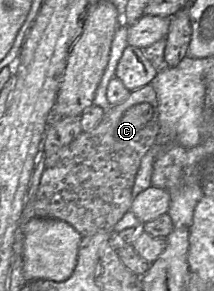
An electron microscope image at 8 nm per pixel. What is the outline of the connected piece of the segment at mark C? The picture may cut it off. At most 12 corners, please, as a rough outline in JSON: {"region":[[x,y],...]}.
{"region":[[151,84],[45,158],[35,217],[82,237],[130,210],[160,132]]}

